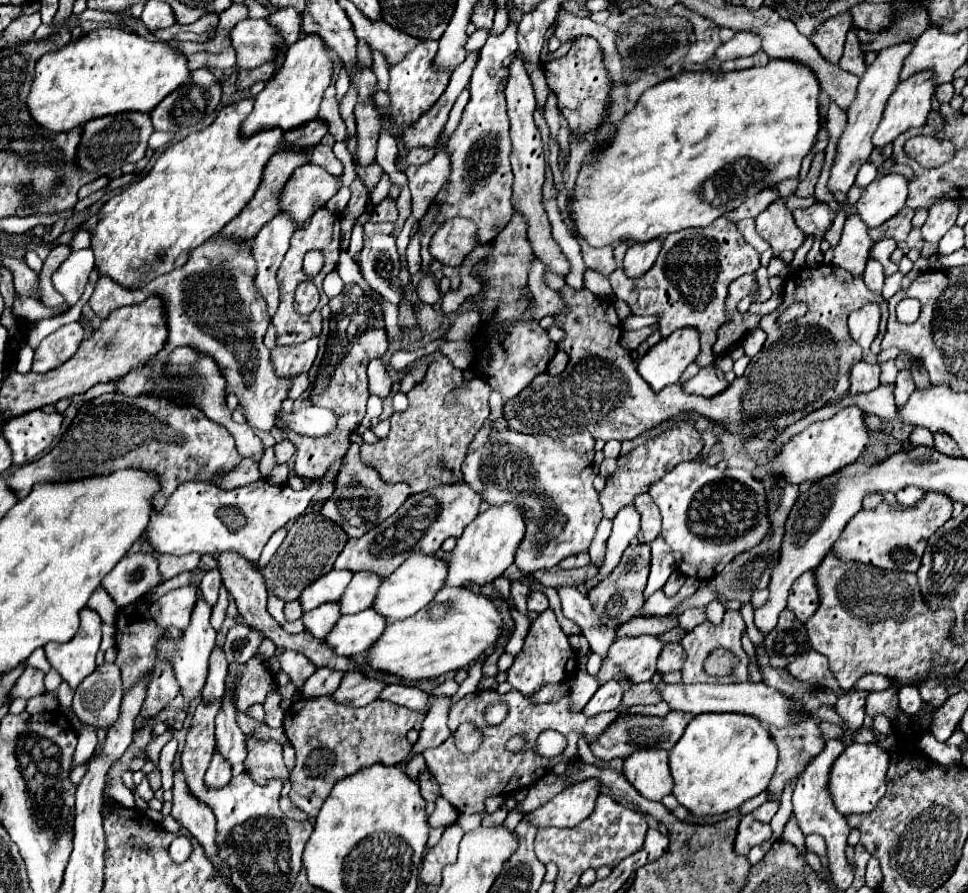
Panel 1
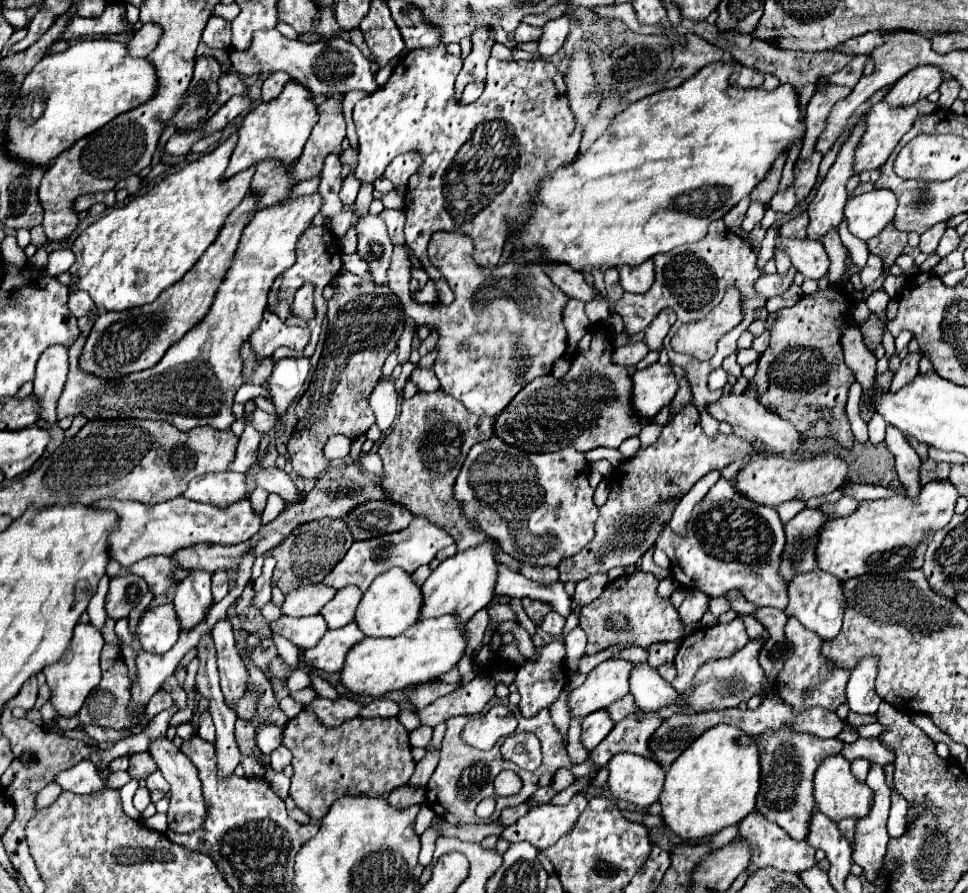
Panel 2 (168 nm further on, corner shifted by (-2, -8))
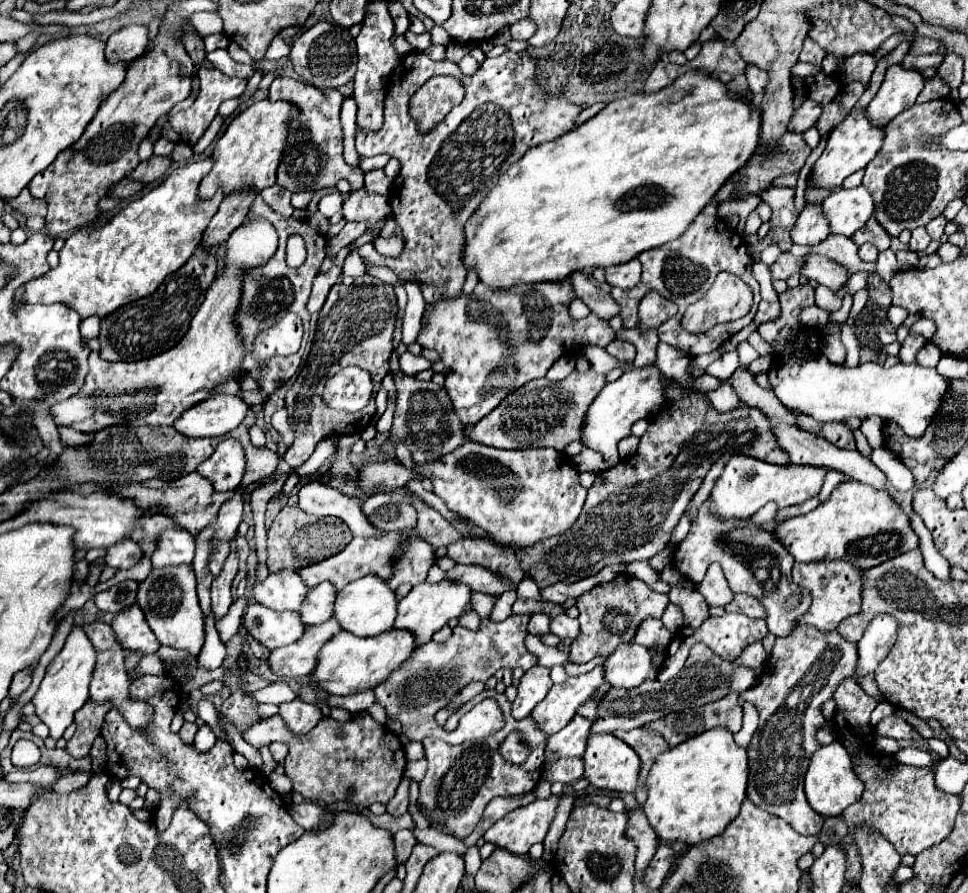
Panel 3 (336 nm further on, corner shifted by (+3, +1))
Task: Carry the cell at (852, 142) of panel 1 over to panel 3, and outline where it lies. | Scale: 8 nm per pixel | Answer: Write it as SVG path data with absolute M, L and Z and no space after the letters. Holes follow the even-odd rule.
M805 203L795 227L791 229L793 243L817 245L819 241L827 239L827 235L829 235L829 223L827 215L823 215L823 207L819 203Z

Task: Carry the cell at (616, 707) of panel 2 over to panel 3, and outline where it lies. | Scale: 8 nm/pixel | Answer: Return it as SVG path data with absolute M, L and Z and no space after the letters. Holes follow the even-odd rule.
M597 689L595 693L597 693L595 697L591 697L583 707L577 709L577 713L579 713L581 717L587 717L587 719L591 719L591 721L595 721L595 715L597 715L597 709L599 709L599 699L603 699L603 695L599 693L599 689Z

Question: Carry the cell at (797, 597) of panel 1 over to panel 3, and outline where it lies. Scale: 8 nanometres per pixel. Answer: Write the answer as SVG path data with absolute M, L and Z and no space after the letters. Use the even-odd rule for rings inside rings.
M815 561L815 563L793 563L793 583L799 589L809 591L811 607L803 619L795 621L799 625L811 625L819 631L835 629L845 617L859 613L861 607L861 571L847 561Z

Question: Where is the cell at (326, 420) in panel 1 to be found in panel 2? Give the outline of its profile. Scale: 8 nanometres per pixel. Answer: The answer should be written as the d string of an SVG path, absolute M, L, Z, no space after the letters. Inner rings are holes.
M254 410L254 412L252 412L252 418L244 414L242 420L252 422L252 426L254 426L258 432L266 432L266 430L276 430L276 428L278 428L276 416L268 414L268 412L264 412L264 410Z

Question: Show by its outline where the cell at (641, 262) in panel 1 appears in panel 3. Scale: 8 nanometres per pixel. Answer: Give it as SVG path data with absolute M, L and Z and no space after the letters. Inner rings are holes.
M631 259L627 263L621 265L613 265L605 269L605 279L611 287L621 287L621 289L631 289L639 283L639 275L641 275L641 263L639 259Z

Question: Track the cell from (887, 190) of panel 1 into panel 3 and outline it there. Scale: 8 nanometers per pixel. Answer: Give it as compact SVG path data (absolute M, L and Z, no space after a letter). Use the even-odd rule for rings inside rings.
M859 185L829 195L823 201L823 209L829 219L831 233L851 237L873 215L873 199L871 193L863 185Z

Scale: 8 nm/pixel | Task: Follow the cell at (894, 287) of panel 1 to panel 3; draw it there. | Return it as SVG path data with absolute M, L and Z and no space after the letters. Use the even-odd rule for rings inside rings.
M891 249L879 253L879 259L877 259L877 271L875 271L877 275L883 275L883 279L891 281L891 277L895 275L897 269L899 269L899 267L897 267L897 259L895 259L895 253L893 253Z

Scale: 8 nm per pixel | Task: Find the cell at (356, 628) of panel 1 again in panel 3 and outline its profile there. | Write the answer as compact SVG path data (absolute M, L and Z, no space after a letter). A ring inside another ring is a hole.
M329 619L315 627L305 627L305 633L299 641L295 641L287 647L275 649L269 655L271 671L277 675L283 675L287 679L311 675L323 643L327 643L327 639L335 637L339 631L341 631L341 627L339 627L337 619Z

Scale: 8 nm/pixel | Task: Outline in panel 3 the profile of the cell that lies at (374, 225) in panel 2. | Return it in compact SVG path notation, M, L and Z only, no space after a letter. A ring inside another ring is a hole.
M365 189L351 191L343 203L343 215L347 221L367 223L367 231L375 229L387 215L391 207L385 195L369 195Z

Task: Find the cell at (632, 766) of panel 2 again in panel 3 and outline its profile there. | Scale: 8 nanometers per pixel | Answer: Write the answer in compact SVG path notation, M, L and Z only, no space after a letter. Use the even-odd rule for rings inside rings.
M609 733L591 735L587 741L587 749L583 753L583 761L585 761L583 777L587 777L593 787L607 789L607 791L619 791L619 793L633 793L637 789L639 755L631 751L631 747L627 747L627 743L623 743L615 735L609 735Z

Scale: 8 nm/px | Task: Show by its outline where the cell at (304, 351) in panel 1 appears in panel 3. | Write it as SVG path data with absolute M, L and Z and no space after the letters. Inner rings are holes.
M284 409L275 412L271 418L271 425L281 434L286 446L290 447L293 443L294 431L289 425L288 411Z

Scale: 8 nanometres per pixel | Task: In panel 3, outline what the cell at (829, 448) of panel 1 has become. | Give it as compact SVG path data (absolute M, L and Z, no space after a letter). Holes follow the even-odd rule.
M733 455L721 477L715 483L715 491L711 491L711 511L715 511L719 517L751 517L757 513L765 503L775 501L779 507L789 507L803 503L805 499L817 495L823 487L825 479L823 467L799 467L799 465L773 465L759 461L751 455Z

